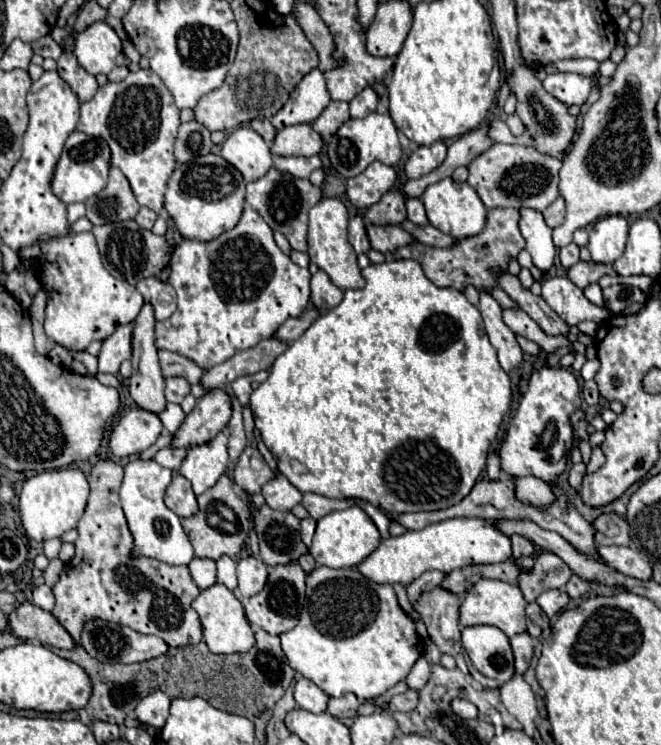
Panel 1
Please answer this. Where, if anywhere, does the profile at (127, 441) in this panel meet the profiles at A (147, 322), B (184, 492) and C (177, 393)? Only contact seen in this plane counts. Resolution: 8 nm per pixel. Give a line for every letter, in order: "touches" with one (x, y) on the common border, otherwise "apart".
A: touches (148, 410)
B: apart
C: apart

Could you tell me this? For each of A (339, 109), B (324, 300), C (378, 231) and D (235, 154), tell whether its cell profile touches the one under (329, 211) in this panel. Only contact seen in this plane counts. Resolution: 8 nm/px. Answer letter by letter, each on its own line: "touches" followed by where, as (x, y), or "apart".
A: apart
B: touches (331, 280)
C: apart
D: apart

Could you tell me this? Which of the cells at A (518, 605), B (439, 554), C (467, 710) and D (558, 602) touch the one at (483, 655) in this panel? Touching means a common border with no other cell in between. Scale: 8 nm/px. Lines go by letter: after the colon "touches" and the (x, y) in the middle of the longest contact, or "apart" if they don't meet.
A: touches (490, 625)
B: apart
C: apart
D: apart

